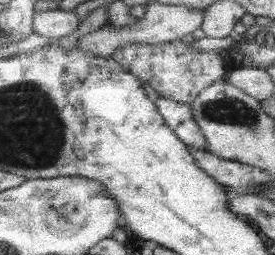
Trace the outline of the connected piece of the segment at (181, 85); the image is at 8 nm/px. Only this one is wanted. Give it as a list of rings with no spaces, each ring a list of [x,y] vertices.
[[[176,40],[170,43],[129,43],[115,53],[117,62],[126,70],[149,82],[162,98],[175,102],[191,104],[195,102],[206,88],[223,82],[228,74],[224,58],[217,52],[198,53],[189,44]]]

